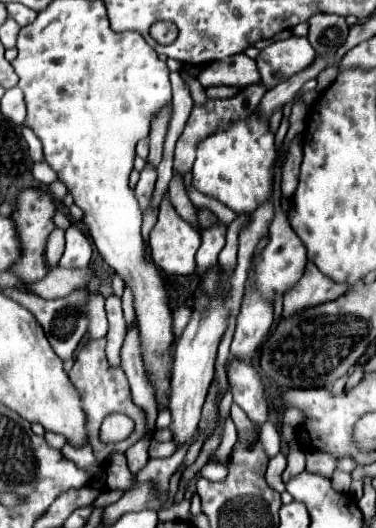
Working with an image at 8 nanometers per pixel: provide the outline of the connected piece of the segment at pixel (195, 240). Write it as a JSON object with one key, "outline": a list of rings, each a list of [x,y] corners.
{"outline":[[[168,191],[162,199],[160,205],[160,215],[158,215],[158,223],[154,225],[154,229],[150,231],[150,259],[154,261],[154,265],[158,269],[162,269],[168,275],[192,275],[196,269],[196,261],[194,255],[200,247],[200,235],[196,233],[196,229],[184,221],[176,211],[170,201],[168,201]]]}

